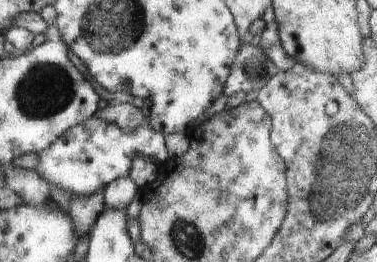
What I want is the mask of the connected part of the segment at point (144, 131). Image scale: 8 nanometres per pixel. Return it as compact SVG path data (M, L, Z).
M93 117L75 126L47 150L37 154L39 163L36 170L60 190L77 195L91 195L105 188L107 183L129 176L131 161L137 155L153 157L161 165L169 157L168 147L165 147L166 137L163 134L151 128L148 122L128 132L118 124Z

